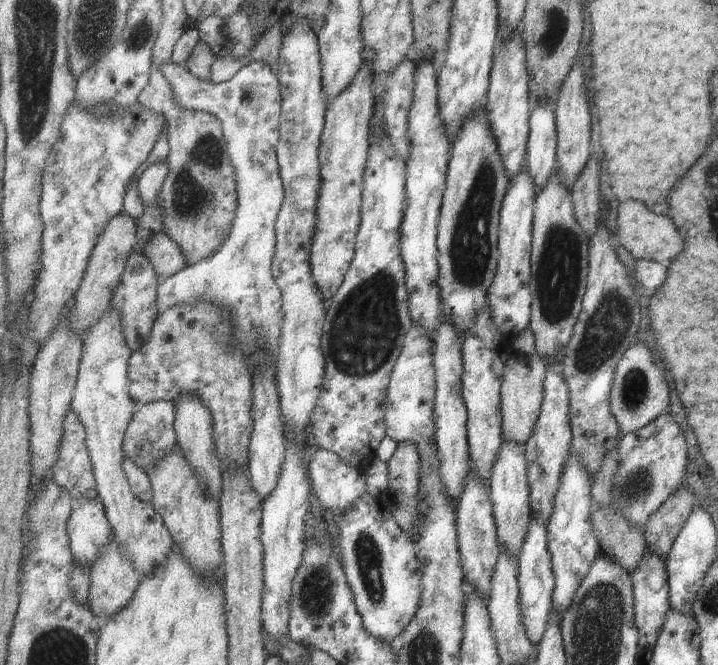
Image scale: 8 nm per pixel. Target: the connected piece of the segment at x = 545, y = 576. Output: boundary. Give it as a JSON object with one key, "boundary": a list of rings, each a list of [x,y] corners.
{"boundary":[[[534,513],[528,528],[528,536],[521,554],[519,555],[520,568],[520,605],[524,616],[525,630],[529,640],[538,645],[548,630],[548,622],[552,616],[553,597],[556,587],[556,576],[553,570],[551,551],[548,547],[549,533],[547,523]]]}

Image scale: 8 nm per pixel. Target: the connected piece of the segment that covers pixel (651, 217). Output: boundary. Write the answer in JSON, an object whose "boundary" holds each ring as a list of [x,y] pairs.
{"boundary":[[[626,200],[619,204],[616,238],[635,260],[644,258],[666,264],[683,248],[683,238],[676,225],[665,215],[651,212],[640,200]]]}

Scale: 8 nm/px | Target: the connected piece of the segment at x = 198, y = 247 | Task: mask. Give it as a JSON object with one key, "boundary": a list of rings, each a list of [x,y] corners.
{"boundary":[[[153,69],[150,83],[141,93],[138,102],[143,106],[161,113],[167,120],[167,139],[169,153],[167,162],[170,168],[164,187],[160,194],[160,206],[165,210],[163,215],[164,230],[172,238],[186,256],[188,265],[194,265],[213,256],[226,237],[232,232],[232,226],[239,208],[238,180],[236,168],[228,153],[228,144],[224,137],[224,128],[221,120],[214,114],[205,111],[183,110],[174,102],[172,86],[165,75]]]}

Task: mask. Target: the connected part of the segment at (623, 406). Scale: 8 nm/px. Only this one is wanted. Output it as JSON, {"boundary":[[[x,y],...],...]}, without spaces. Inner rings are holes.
{"boundary":[[[640,343],[632,346],[618,364],[610,398],[620,432],[625,436],[631,435],[640,431],[646,424],[652,423],[667,408],[667,398],[669,392],[667,384],[663,382],[663,372],[653,364],[649,350]]]}

